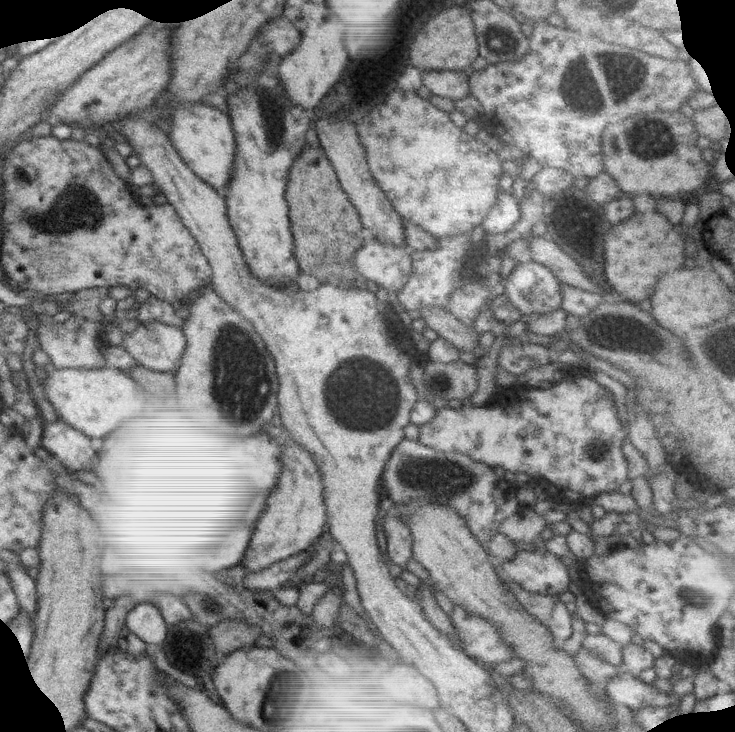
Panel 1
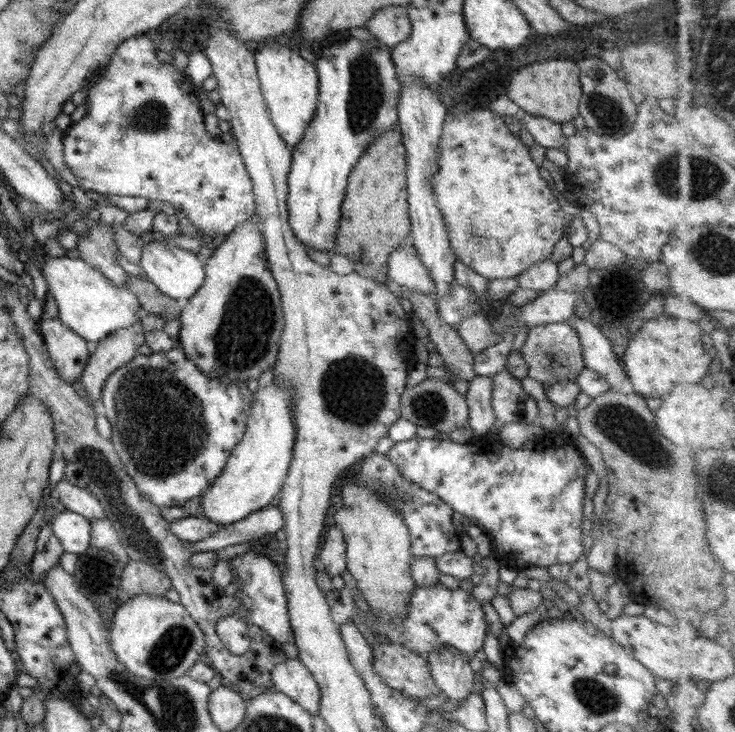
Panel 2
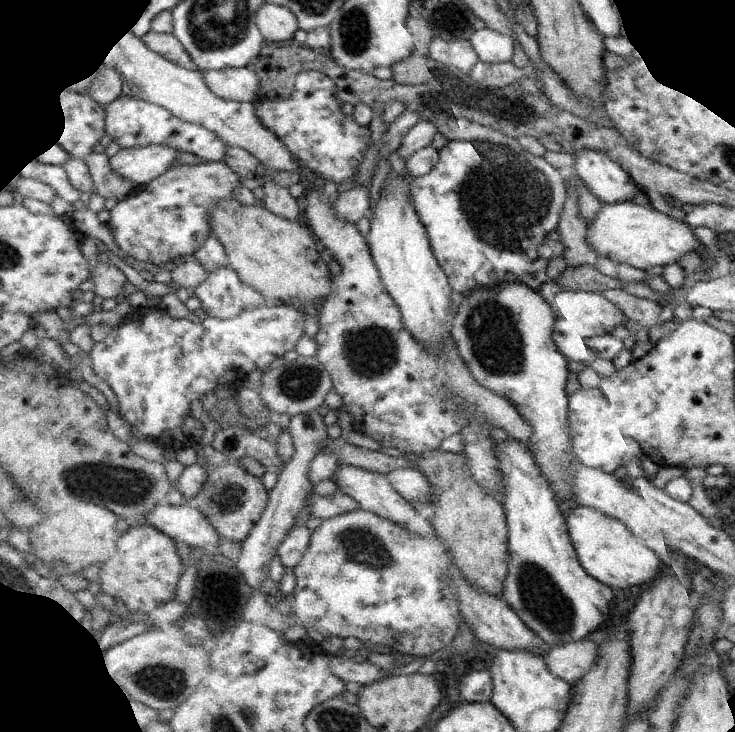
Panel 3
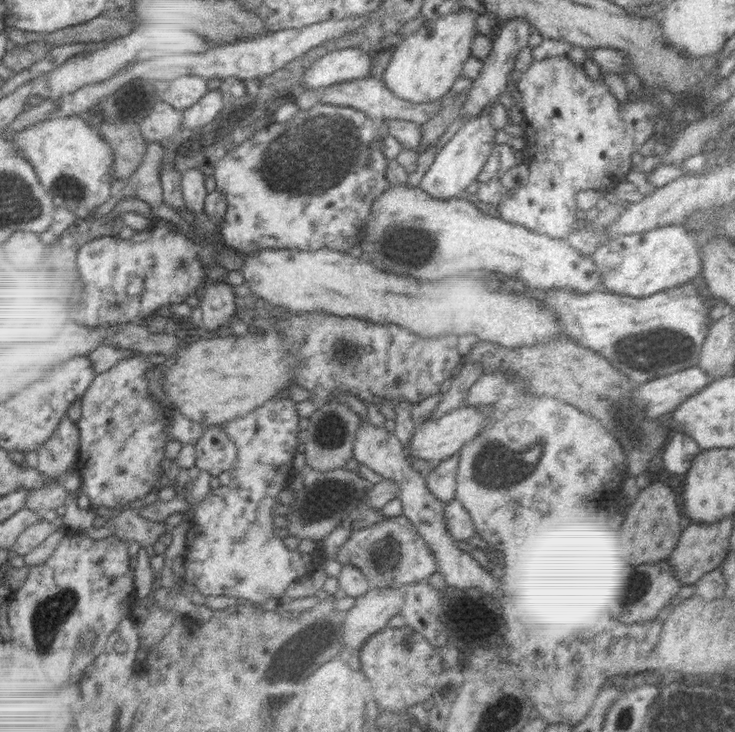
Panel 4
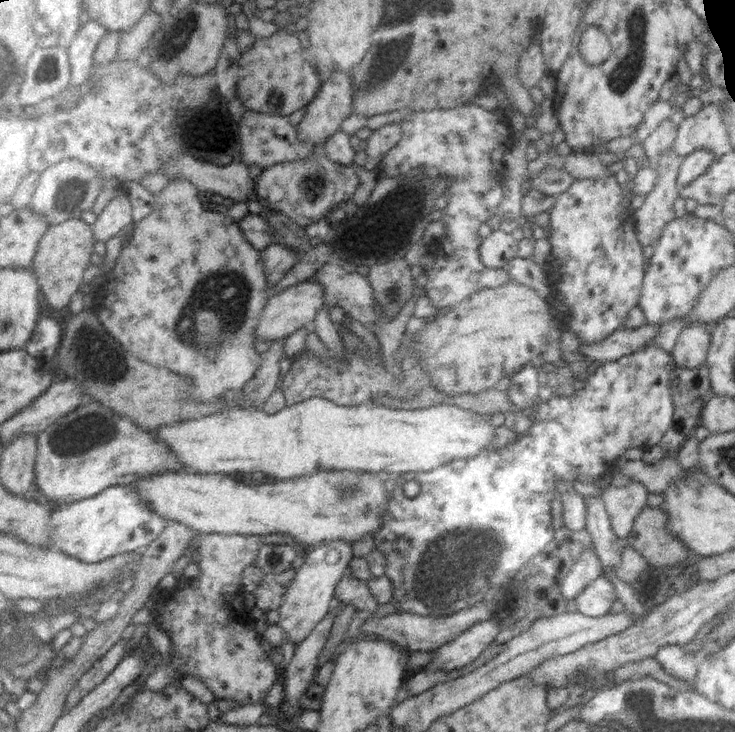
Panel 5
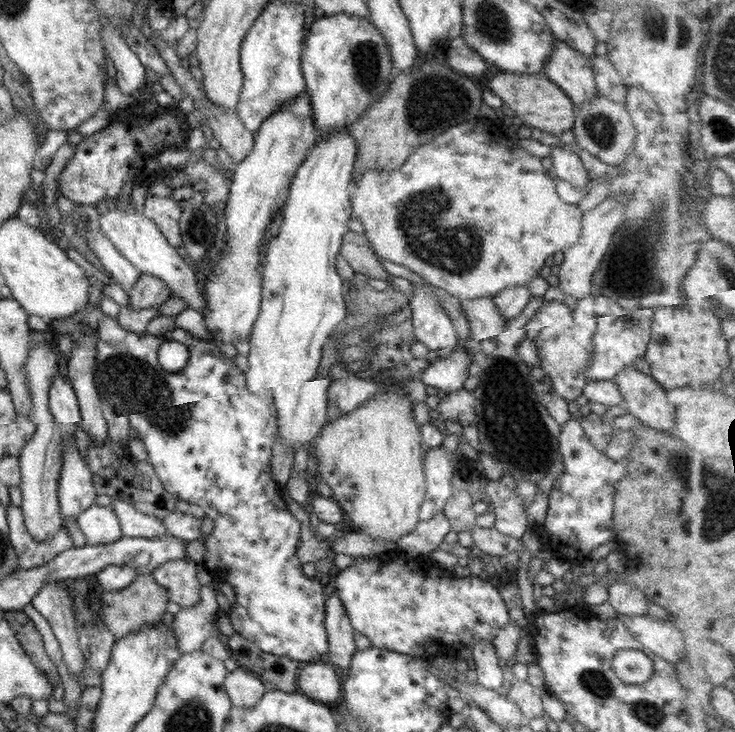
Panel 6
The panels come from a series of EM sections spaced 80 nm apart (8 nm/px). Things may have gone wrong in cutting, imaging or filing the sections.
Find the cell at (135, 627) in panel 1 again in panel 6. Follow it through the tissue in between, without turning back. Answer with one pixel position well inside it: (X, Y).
(99, 524)

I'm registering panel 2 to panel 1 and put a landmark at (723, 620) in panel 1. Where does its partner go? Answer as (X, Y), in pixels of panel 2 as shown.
(614, 727)

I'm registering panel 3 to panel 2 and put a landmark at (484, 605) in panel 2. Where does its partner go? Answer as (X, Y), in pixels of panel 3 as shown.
(134, 259)

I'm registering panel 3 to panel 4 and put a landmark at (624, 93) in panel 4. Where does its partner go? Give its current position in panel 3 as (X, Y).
(732, 415)

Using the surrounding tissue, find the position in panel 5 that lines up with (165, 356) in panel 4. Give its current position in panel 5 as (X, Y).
(568, 338)

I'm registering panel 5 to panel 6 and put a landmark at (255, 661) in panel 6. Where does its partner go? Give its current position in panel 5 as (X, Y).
(686, 411)

